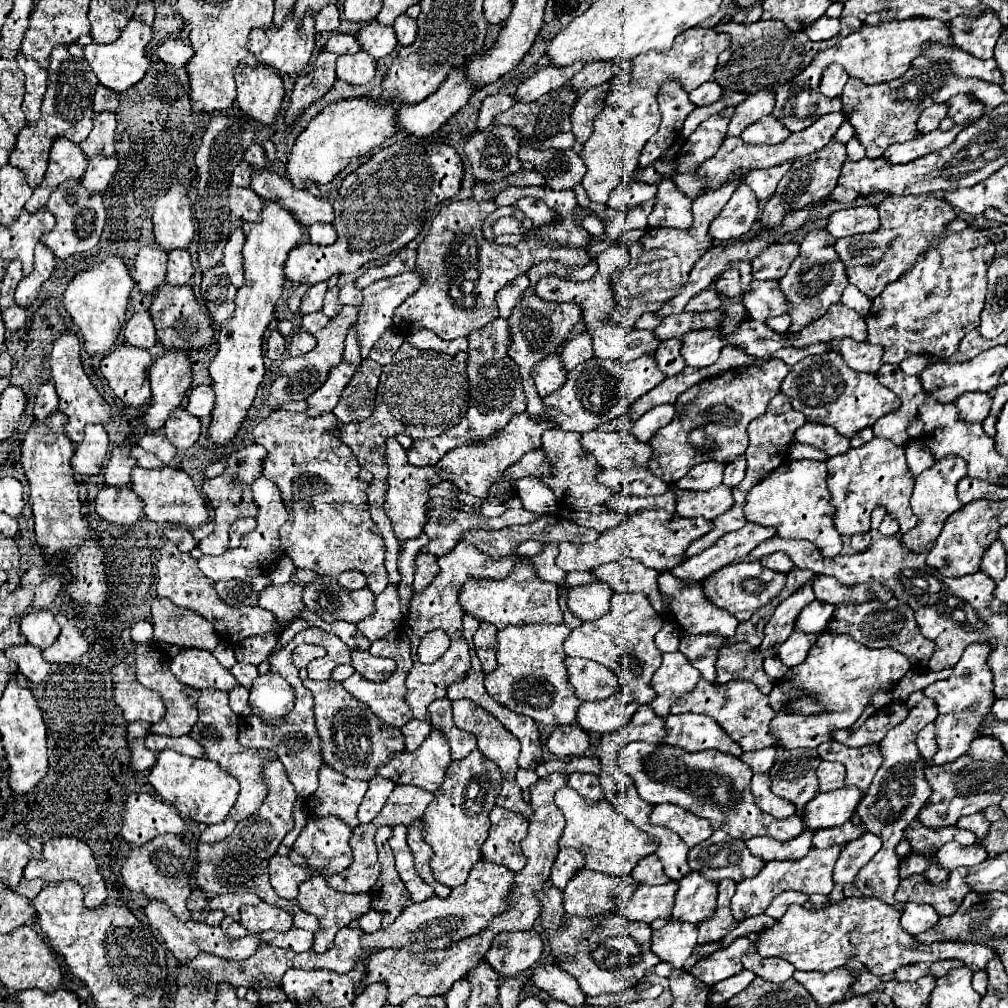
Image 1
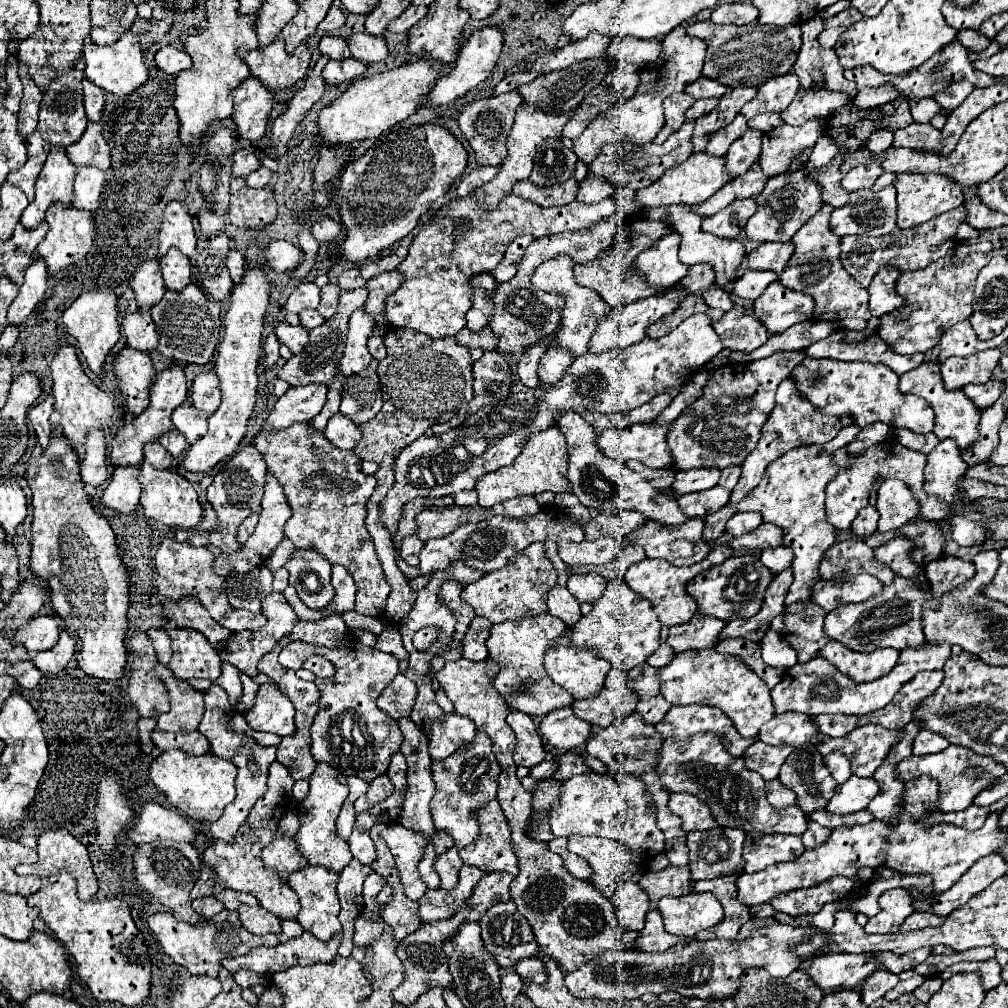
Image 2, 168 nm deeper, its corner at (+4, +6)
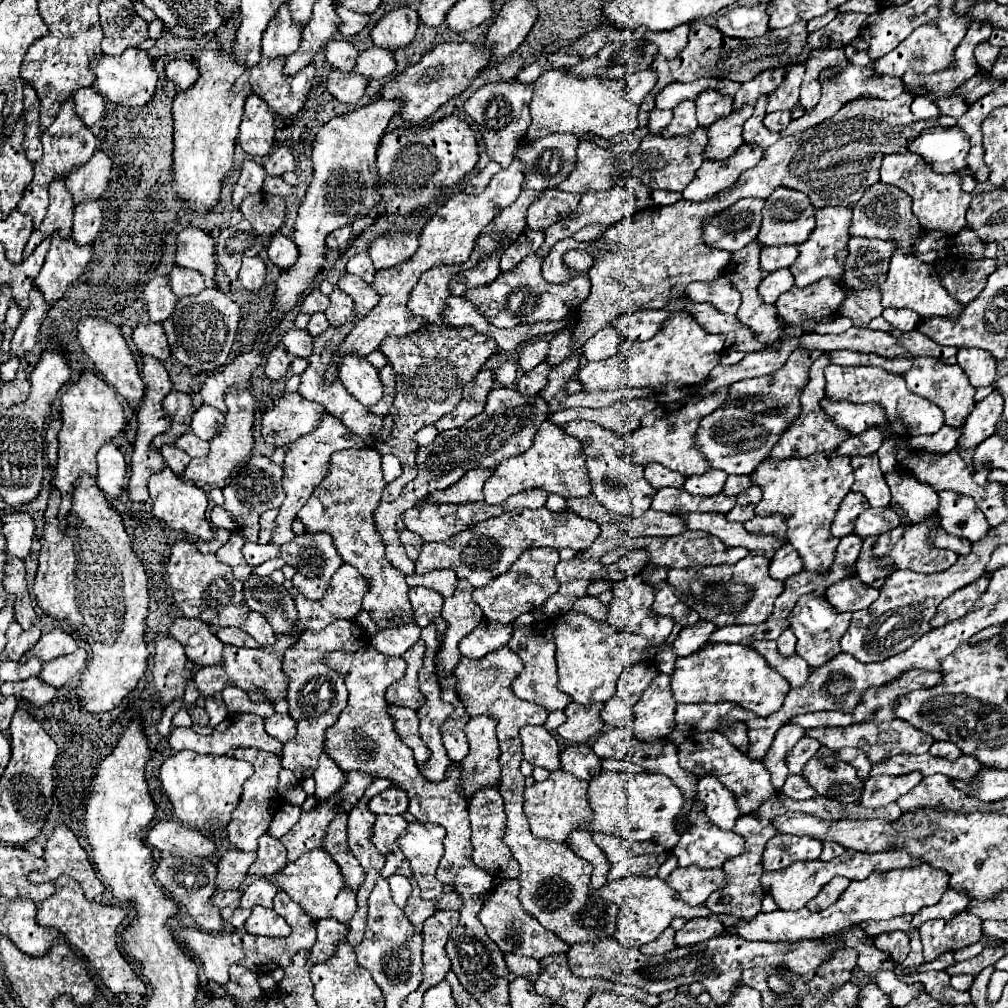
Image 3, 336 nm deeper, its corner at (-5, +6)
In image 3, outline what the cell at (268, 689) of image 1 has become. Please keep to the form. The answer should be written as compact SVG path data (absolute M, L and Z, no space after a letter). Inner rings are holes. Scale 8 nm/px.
M274 714L266 718L266 732L284 744L296 736L296 722L288 714Z

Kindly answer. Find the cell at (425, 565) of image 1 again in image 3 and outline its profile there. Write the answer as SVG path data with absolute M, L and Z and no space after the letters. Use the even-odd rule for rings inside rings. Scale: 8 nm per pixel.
M402 530L400 540L402 540L402 544L404 544L404 548L406 548L406 554L410 556L410 560L416 562L418 556L420 556L420 552L422 552L422 544L424 544L424 540L422 540L418 534L410 532L410 530Z

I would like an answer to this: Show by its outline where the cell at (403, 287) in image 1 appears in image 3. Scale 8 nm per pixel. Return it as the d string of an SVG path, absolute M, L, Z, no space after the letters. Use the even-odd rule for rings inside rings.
M350 352L342 358L340 380L346 390L364 406L372 406L382 398L382 384L378 378L378 370L368 362L368 358Z

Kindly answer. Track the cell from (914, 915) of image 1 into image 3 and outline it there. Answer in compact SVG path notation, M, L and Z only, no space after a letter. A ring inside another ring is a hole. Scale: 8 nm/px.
M960 912L952 920L926 920L920 928L924 960L934 960L942 952L970 946L982 938L982 920L974 914Z

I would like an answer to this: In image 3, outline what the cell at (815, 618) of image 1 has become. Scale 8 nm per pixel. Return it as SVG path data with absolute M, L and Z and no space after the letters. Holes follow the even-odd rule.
M852 576L852 578L840 580L838 584L832 584L826 590L826 598L838 612L856 612L856 610L868 608L878 598L878 590L866 588L862 580Z

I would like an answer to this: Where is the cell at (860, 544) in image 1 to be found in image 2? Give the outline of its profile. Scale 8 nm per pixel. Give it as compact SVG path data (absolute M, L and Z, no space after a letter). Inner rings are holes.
M865 506L857 518L851 524L851 530L857 538L867 538L869 534L873 534L877 530L877 520L879 520L879 512L875 506Z

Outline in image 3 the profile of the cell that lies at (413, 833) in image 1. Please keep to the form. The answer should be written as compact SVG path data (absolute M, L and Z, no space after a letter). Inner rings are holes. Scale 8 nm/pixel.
M390 706L388 712L394 718L396 732L400 734L402 742L406 746L410 746L410 750L414 752L416 766L422 768L422 764L426 764L426 760L430 760L430 750L426 748L426 744L422 744L422 738L420 738L420 732L418 732L420 724L418 724L416 712L410 710L410 708L400 708L400 706Z

